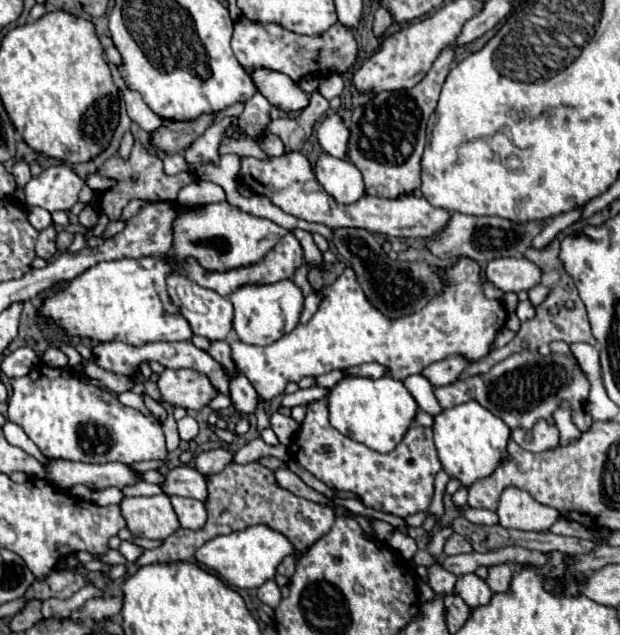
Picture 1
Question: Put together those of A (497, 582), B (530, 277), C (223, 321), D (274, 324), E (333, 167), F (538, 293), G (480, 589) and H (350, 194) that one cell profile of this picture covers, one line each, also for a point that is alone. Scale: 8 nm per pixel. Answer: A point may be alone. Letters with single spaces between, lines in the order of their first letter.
A
B
C
D
E H
F
G

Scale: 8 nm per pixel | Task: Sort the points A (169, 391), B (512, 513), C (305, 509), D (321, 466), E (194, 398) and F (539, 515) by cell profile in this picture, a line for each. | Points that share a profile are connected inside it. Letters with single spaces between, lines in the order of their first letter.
A E
B F
C
D

